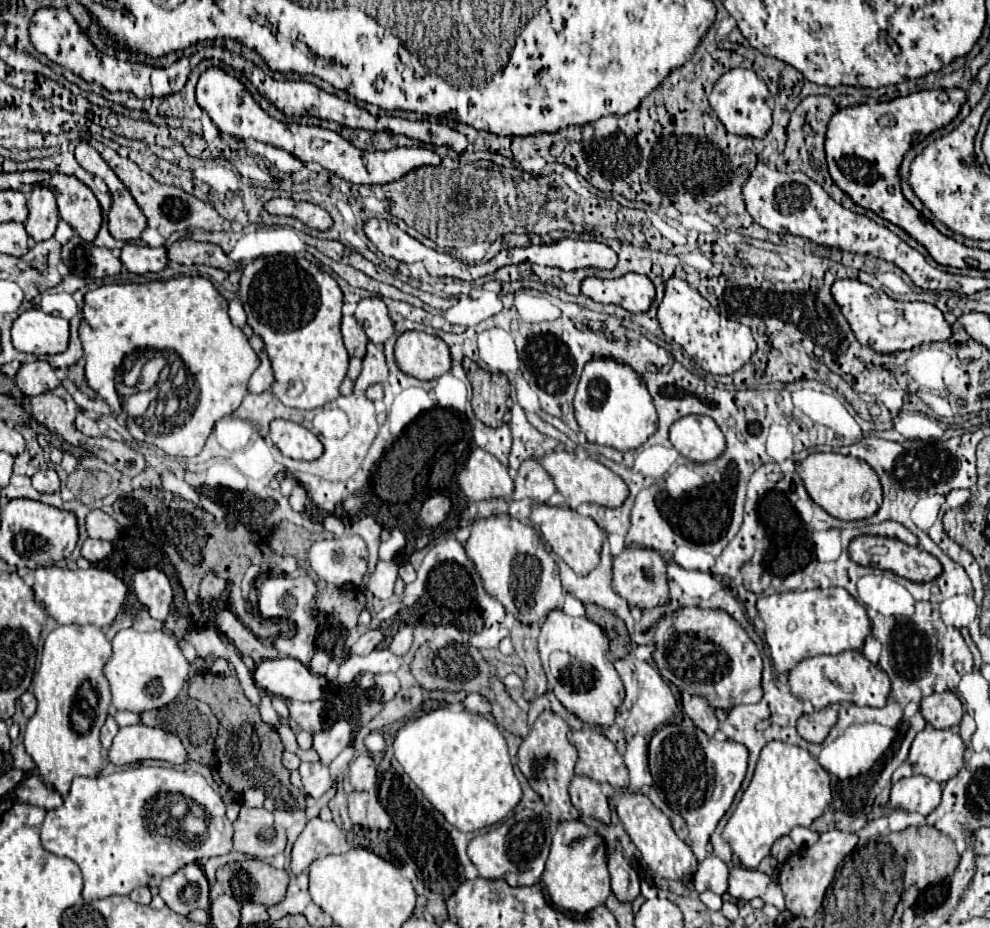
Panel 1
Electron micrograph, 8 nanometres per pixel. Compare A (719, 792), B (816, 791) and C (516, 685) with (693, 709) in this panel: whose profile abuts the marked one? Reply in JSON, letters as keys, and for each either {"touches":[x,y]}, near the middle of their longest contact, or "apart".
{"A":{"touches":[701,729]},"B":"apart","C":"apart"}

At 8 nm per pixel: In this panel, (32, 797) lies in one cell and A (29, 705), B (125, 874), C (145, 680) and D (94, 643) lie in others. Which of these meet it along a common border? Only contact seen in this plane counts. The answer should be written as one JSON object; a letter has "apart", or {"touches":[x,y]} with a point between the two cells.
{"A":"apart","B":{"touches":[58,807]},"C":"apart","D":{"touches":[49,786]}}

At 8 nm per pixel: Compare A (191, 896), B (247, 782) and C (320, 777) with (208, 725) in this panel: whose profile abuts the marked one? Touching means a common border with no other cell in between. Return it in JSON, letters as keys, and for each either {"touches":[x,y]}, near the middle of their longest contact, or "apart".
{"A":"apart","B":{"touches":[217,729]},"C":"apart"}

